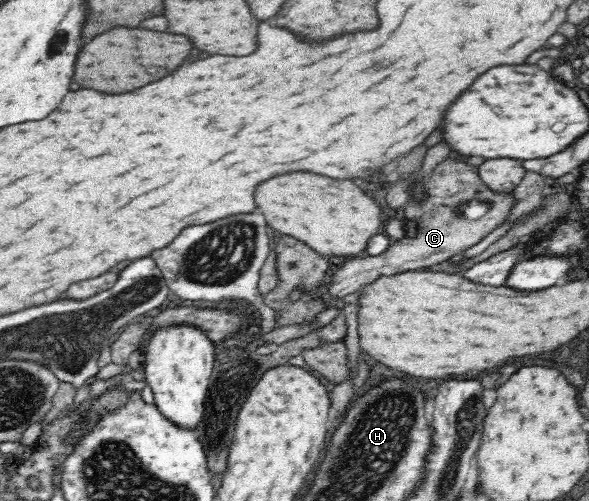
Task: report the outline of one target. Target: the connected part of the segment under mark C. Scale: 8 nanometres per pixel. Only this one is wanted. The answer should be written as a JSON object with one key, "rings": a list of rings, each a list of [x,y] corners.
{"rings":[[[465,158],[443,160],[435,166],[433,176],[427,184],[431,198],[423,206],[409,206],[403,212],[404,236],[391,240],[379,256],[352,256],[333,271],[327,296],[342,299],[347,294],[360,291],[363,285],[379,276],[389,276],[405,271],[428,270],[435,264],[445,262],[455,254],[463,254],[471,246],[479,244],[485,236],[505,224],[515,208],[515,190],[497,191],[481,179],[477,166],[465,162]]]}

